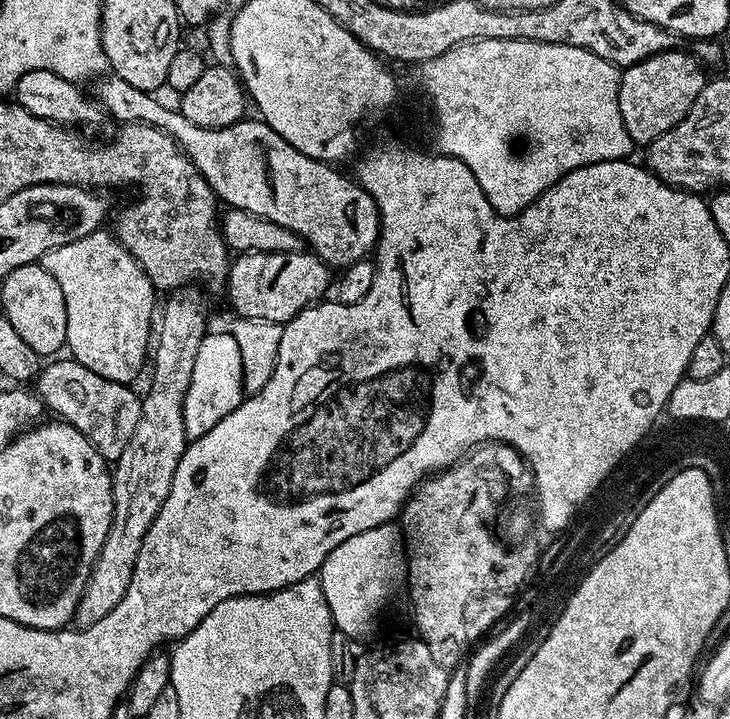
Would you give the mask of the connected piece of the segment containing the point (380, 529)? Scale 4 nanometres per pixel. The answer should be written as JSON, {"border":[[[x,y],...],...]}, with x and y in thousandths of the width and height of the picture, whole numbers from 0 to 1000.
{"border":[[[538,727],[521,729],[518,733],[496,739],[477,748],[448,772],[447,782],[436,797],[448,841],[452,843],[456,869],[464,879],[484,890],[512,880],[523,862],[532,855],[542,855],[555,847],[558,828],[558,775],[556,757],[549,736]]]}

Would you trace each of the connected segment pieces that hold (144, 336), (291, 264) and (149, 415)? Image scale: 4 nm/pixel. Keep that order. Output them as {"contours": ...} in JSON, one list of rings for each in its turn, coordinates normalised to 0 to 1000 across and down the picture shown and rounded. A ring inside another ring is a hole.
{"contours":[[[[133,320],[125,323],[118,331],[107,331],[107,337],[96,337],[90,342],[79,342],[74,348],[68,348],[58,363],[62,376],[74,387],[74,392],[79,392],[79,398],[85,398],[85,414],[90,420],[90,484],[97,499],[118,509],[119,515],[126,515],[129,519],[138,522],[140,526],[151,527],[156,533],[167,533],[179,535],[181,527],[190,520],[192,516],[199,516],[200,501],[197,506],[197,494],[204,494],[205,490],[205,469],[211,462],[211,445],[208,451],[208,410],[211,402],[205,387],[192,373],[192,367],[182,359],[170,341],[164,338],[163,332],[152,321]]],[[[422,348],[400,352],[337,350],[322,360],[310,378],[312,417],[325,441],[336,445],[368,445],[388,453],[414,430],[434,421],[448,401],[451,405],[458,389],[451,369]]],[[[260,401],[237,405],[222,437],[222,448],[216,451],[216,460],[211,467],[211,495],[214,502],[207,502],[208,530],[203,534],[203,547],[196,547],[193,555],[193,580],[184,597],[182,608],[173,619],[167,634],[156,644],[153,656],[153,691],[156,693],[156,715],[153,730],[148,739],[145,754],[134,771],[121,805],[121,814],[110,829],[101,858],[103,866],[110,873],[122,873],[129,865],[145,860],[162,837],[167,837],[167,826],[173,826],[173,815],[178,815],[178,804],[184,798],[184,787],[189,782],[189,765],[195,765],[195,754],[227,693],[233,687],[233,676],[238,665],[238,654],[249,637],[255,622],[255,608],[251,595],[251,554],[260,537],[262,520],[266,519],[266,501],[271,484],[277,480],[285,453],[282,453],[282,431],[275,412],[263,406]]]]}

